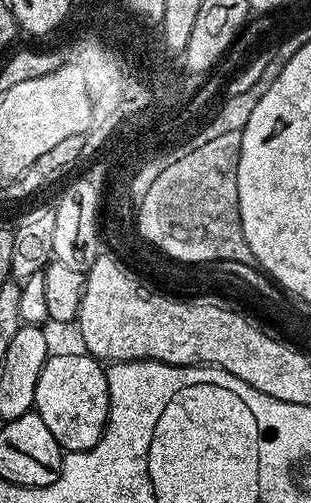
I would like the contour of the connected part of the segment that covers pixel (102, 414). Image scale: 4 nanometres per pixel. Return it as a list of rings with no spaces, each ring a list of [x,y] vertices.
[[[66,352],[63,356],[51,355],[46,361],[44,370],[40,370],[40,382],[36,382],[33,411],[44,418],[48,430],[52,430],[52,438],[61,446],[63,453],[88,452],[96,442],[100,442],[102,431],[106,429],[106,421],[110,418],[110,381],[106,378],[106,368],[89,354],[77,356],[74,352]]]

